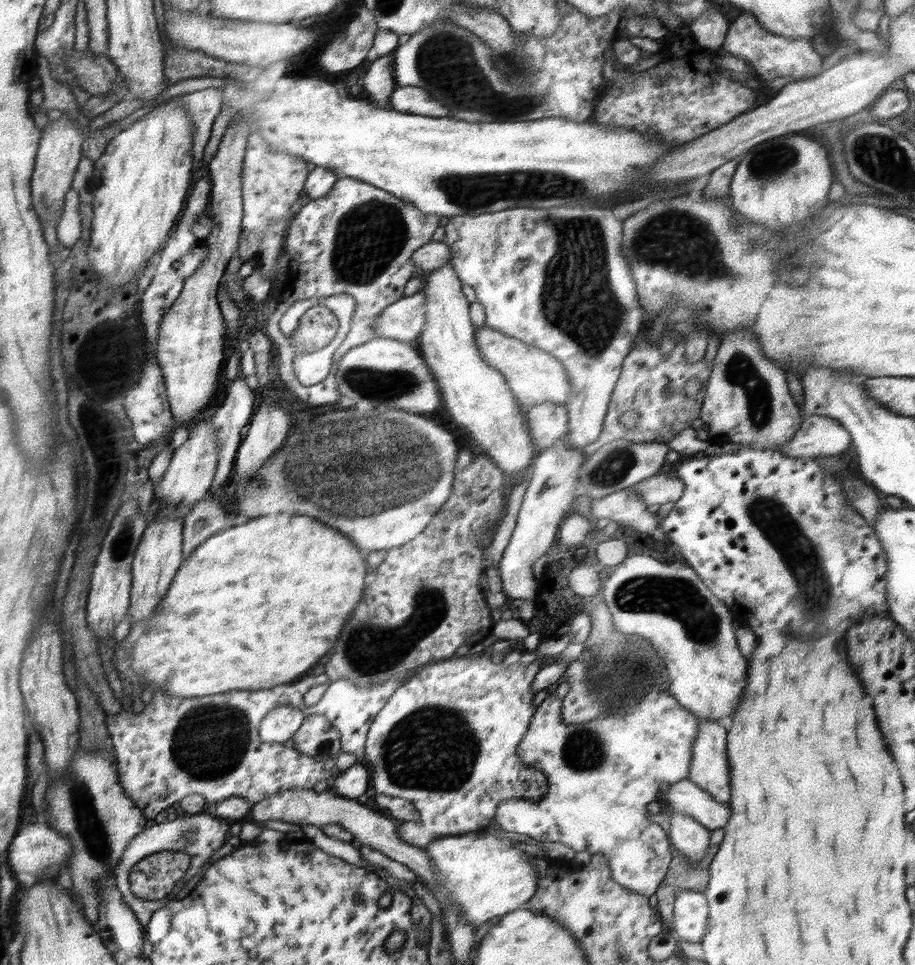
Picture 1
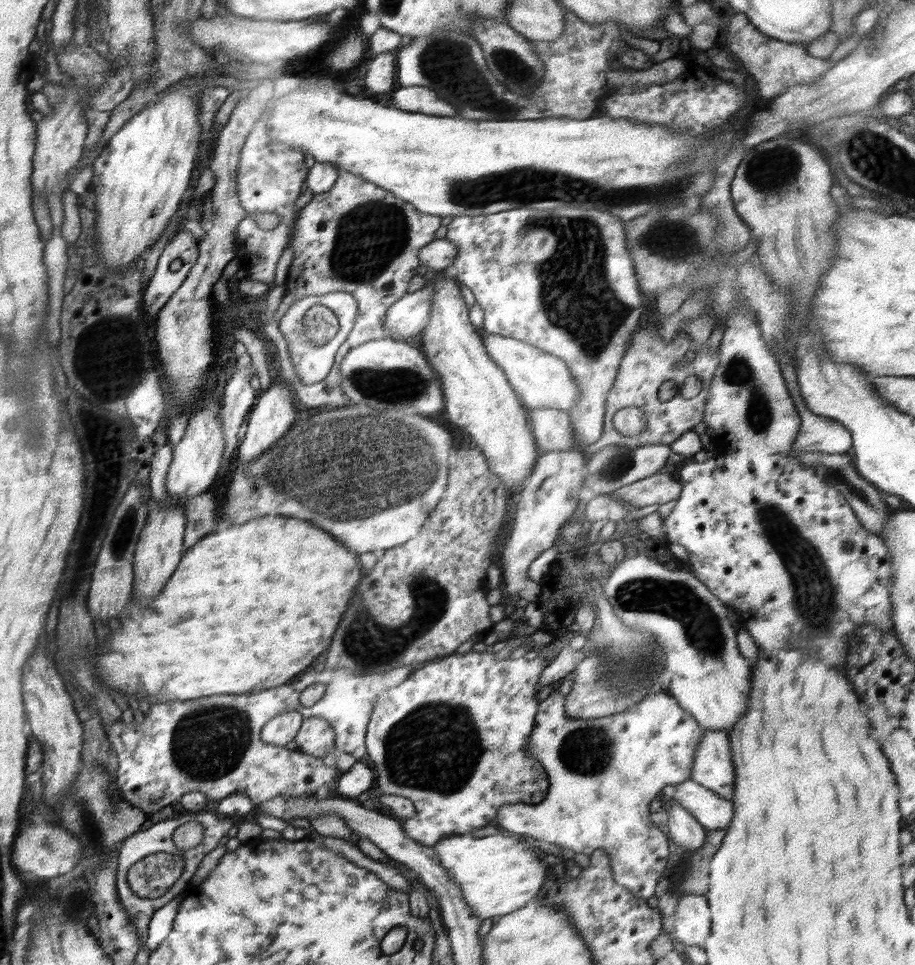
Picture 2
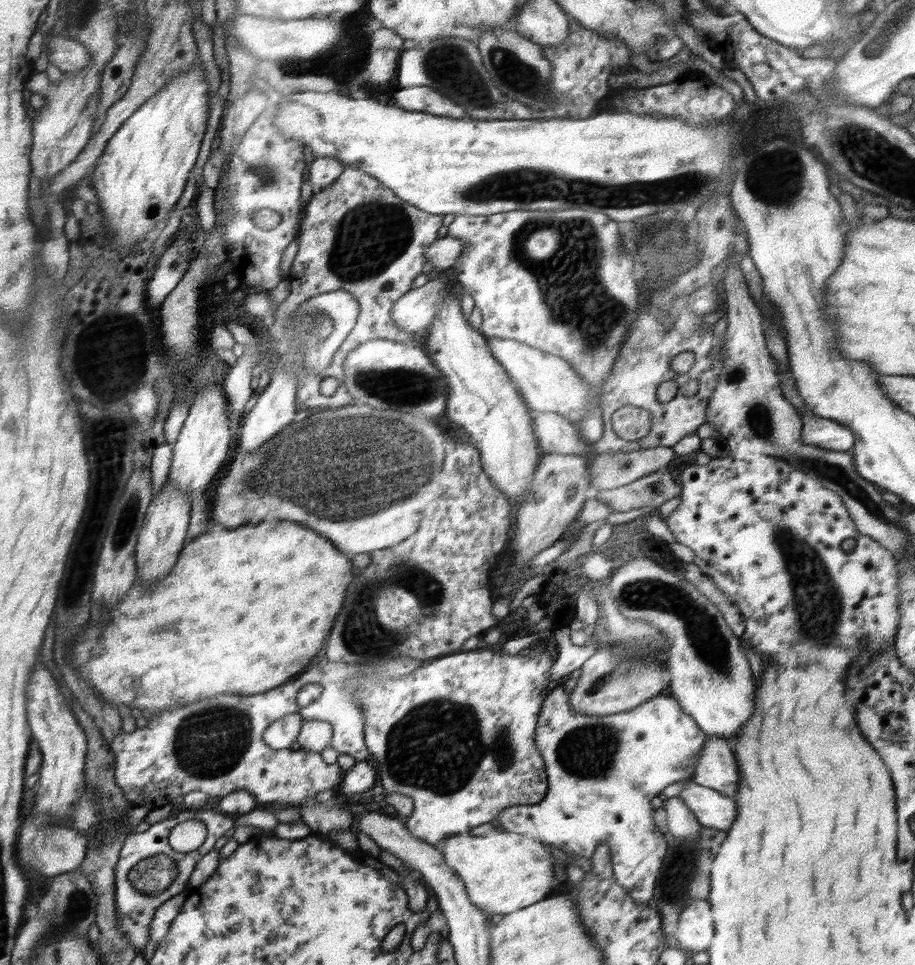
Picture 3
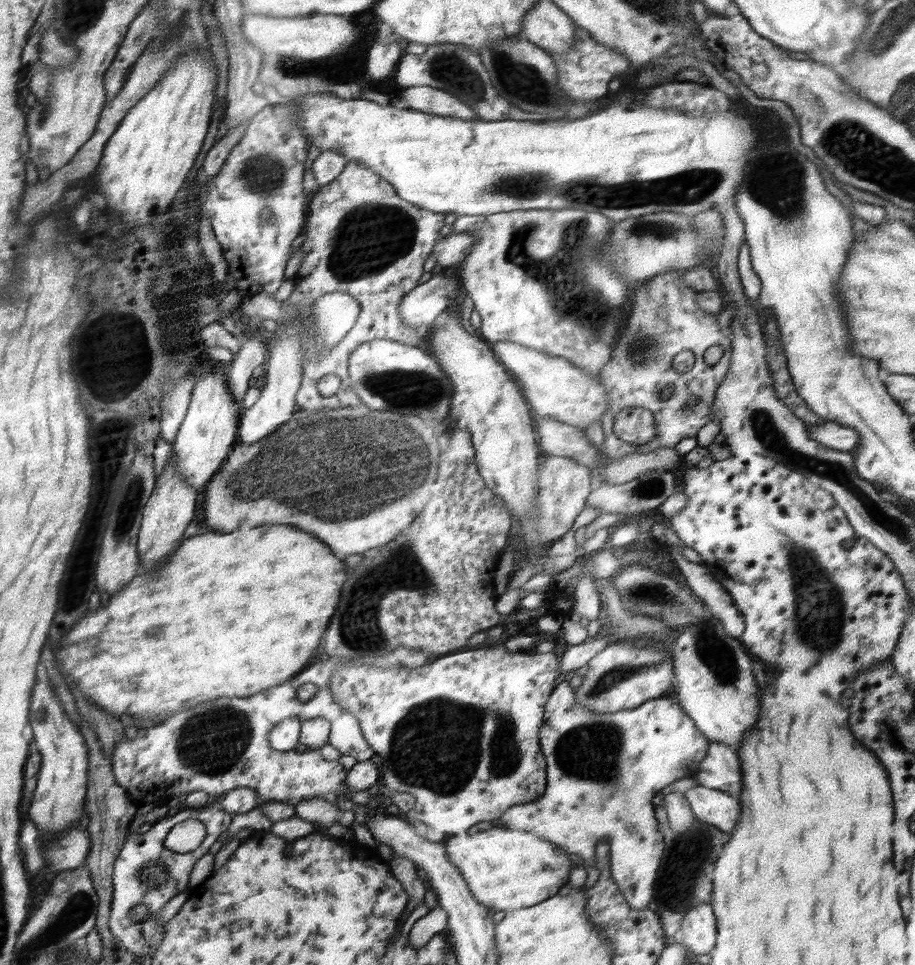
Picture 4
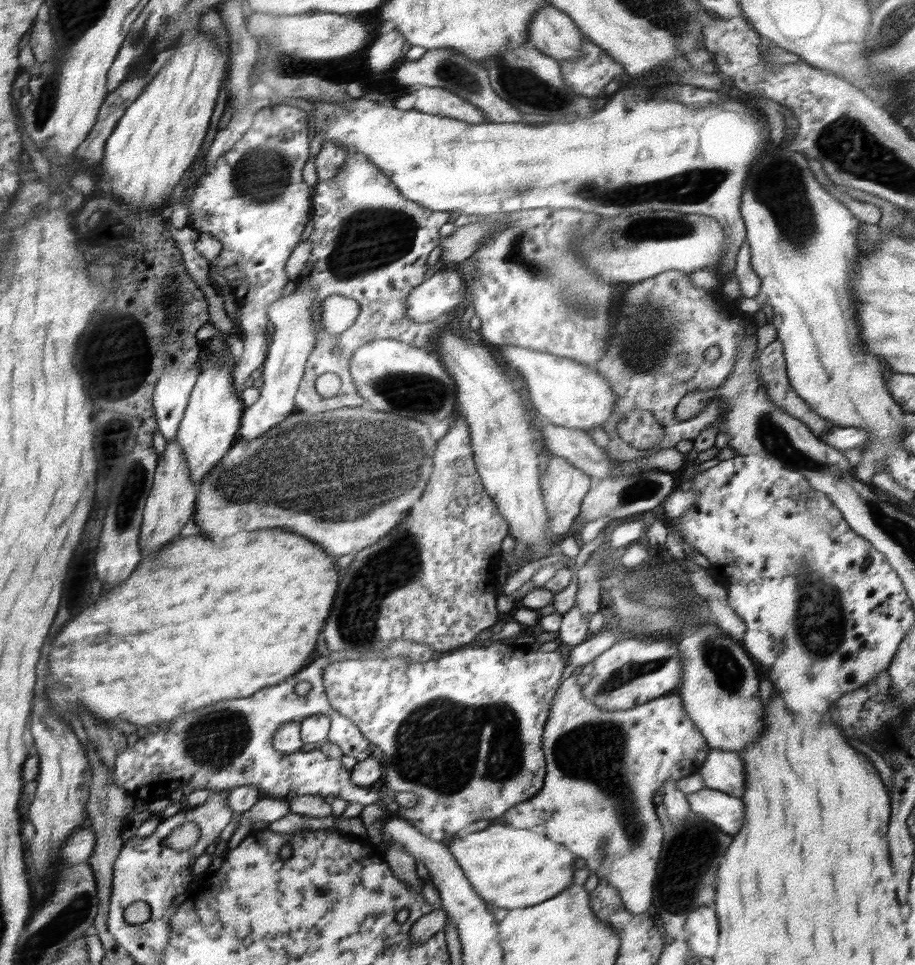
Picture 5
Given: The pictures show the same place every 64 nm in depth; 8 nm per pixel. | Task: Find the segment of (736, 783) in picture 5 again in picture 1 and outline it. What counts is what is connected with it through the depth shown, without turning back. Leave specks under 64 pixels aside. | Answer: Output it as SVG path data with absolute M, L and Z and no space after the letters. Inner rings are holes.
M699 720L697 736L691 744L691 762L689 762L689 774L687 780L691 780L699 790L711 796L713 802L729 804L729 764L727 764L727 732L719 722L713 720Z

